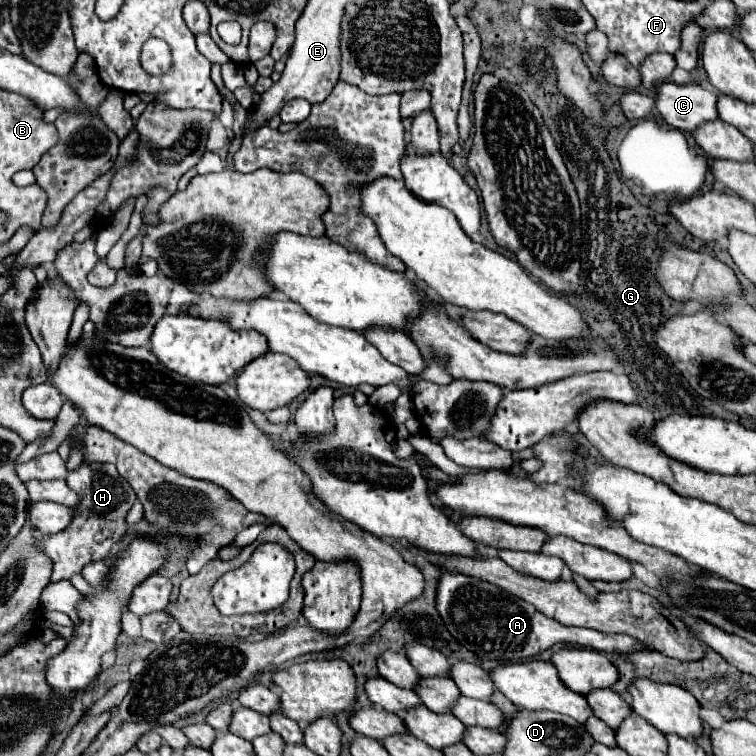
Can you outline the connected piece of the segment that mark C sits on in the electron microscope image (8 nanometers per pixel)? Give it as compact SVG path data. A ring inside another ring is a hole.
M660 83L656 87L656 109L670 127L680 131L694 131L698 125L718 119L716 93L694 83Z

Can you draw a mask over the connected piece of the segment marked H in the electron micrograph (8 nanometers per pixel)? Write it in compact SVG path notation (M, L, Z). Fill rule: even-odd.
M82 463L78 469L70 471L66 483L80 495L80 505L74 509L74 519L68 529L48 535L40 545L46 555L54 561L52 581L70 579L74 573L80 573L90 561L102 561L108 557L112 545L120 541L126 533L126 513L130 511L136 493L118 473L112 463Z

